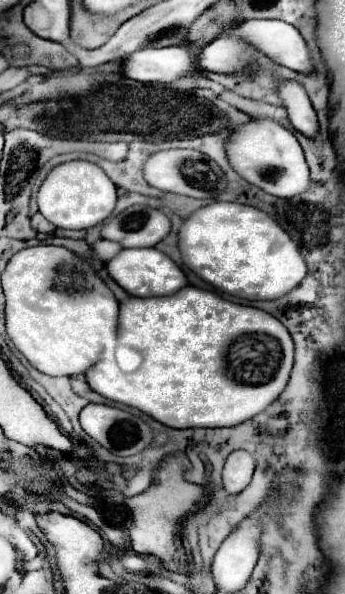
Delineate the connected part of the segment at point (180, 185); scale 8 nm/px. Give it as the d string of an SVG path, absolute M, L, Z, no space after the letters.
M197 150L155 152L147 158L147 162L143 166L143 176L145 176L147 184L151 184L153 188L159 188L163 192L191 196L191 198L217 198L227 186L225 174L221 172L221 168L211 158L207 158L205 154L201 154Z

